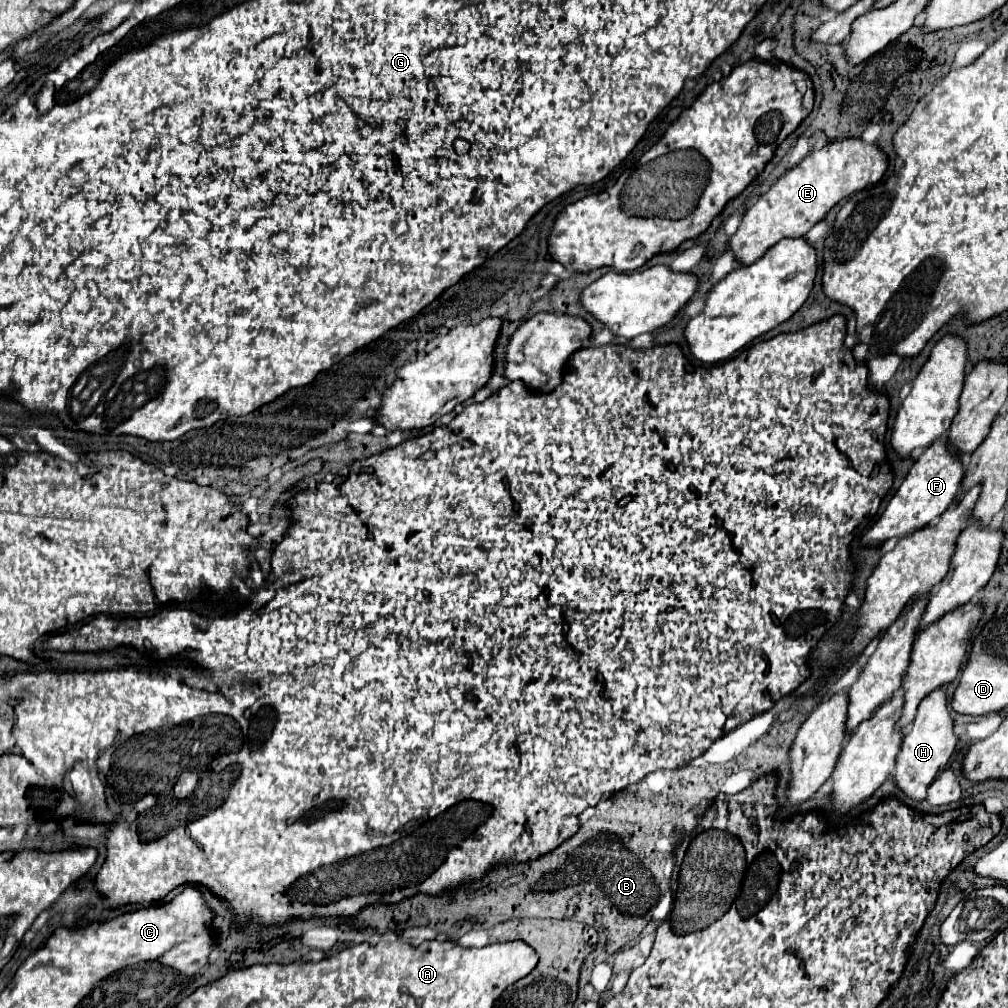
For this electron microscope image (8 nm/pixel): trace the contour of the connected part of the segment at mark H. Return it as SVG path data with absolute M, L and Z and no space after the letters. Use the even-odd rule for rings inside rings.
M941 687L933 693L929 693L923 703L917 709L915 721L911 725L911 731L903 739L901 753L897 755L895 771L891 773L897 781L897 787L905 799L921 801L927 797L927 789L933 783L933 779L947 767L951 755L957 747L957 735L953 731L953 709L949 707L947 699L947 687Z

